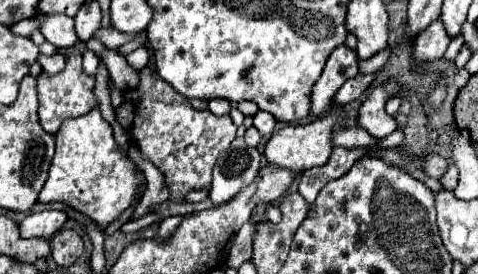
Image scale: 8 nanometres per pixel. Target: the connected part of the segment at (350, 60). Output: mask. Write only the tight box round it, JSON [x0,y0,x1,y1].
[309,45,359,115]

